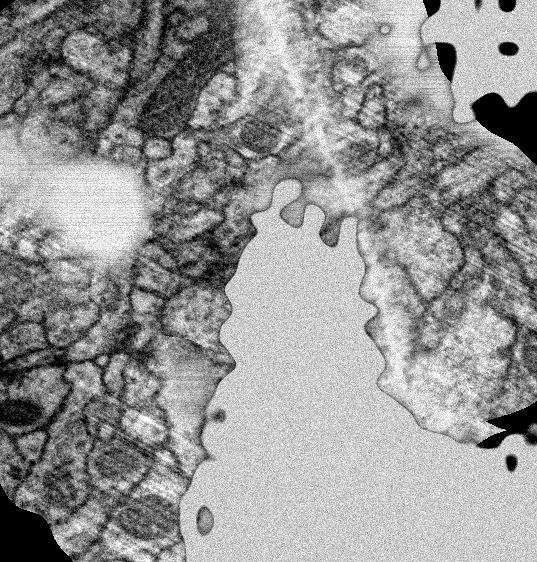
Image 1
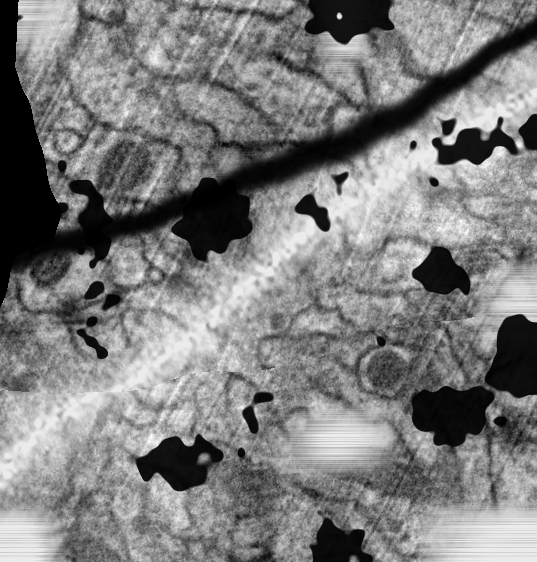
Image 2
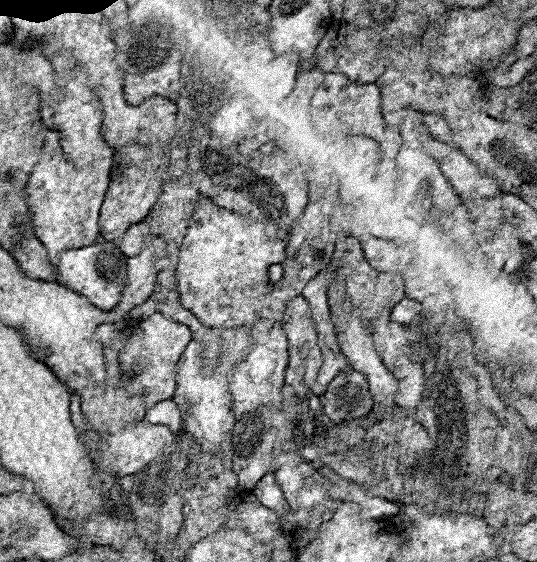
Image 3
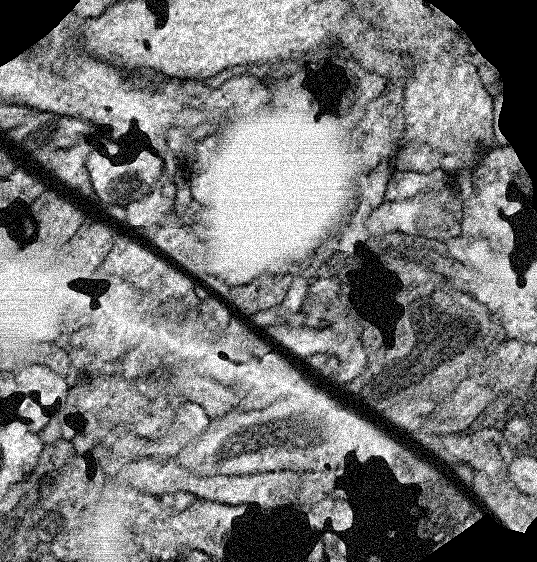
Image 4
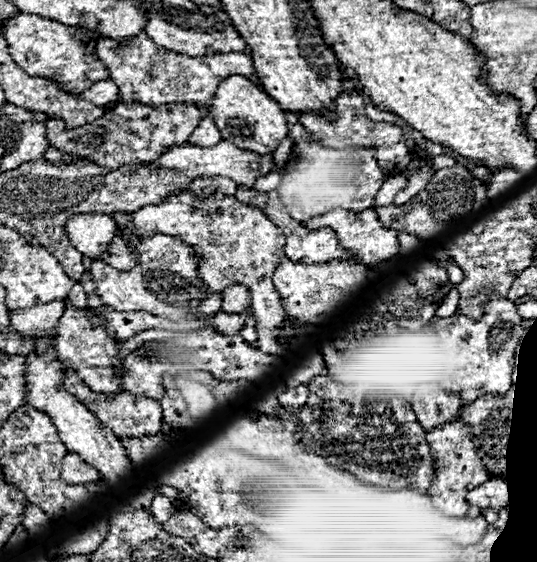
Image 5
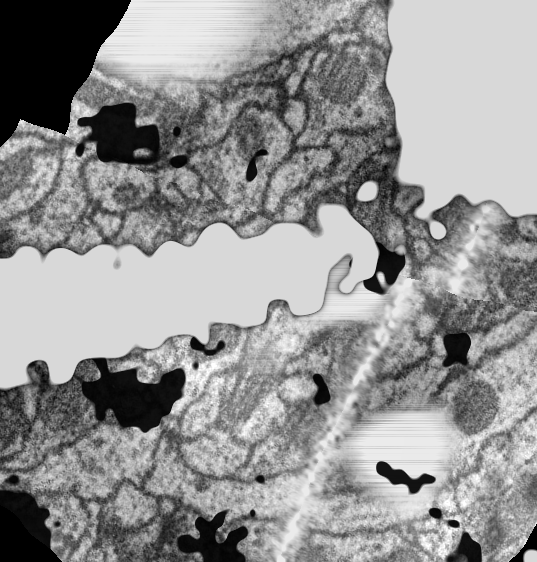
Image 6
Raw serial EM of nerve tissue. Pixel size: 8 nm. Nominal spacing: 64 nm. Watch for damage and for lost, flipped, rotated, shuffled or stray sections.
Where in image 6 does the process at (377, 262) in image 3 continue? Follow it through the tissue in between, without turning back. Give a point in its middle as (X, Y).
(296, 389)

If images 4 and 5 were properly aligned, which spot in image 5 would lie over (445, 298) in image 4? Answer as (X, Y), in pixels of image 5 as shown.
(401, 412)

